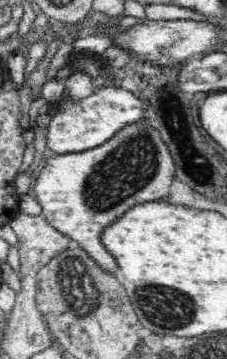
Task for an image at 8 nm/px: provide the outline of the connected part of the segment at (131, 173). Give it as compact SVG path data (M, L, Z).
M143 119L123 127L121 131L117 131L111 139L99 147L79 153L57 154L49 158L47 165L41 169L35 180L33 191L37 194L37 201L41 205L42 216L49 221L51 227L87 252L93 261L109 275L117 276L119 267L115 258L105 250L105 245L100 238L101 233L134 205L145 203L145 201L165 199L169 193L169 187L173 183L173 177L175 177L175 165L169 154L169 148L161 140L159 131Z

